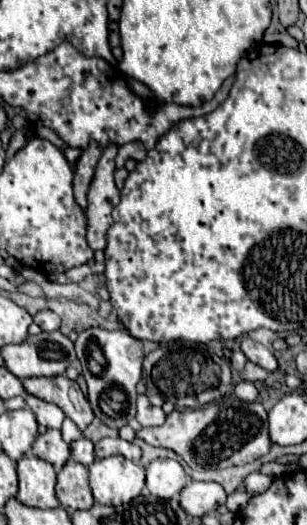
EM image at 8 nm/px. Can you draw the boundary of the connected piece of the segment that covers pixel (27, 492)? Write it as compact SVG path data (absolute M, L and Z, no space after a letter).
M25 454L17 462L19 494L17 500L25 506L35 508L57 508L59 500L55 496L55 470L49 462Z

